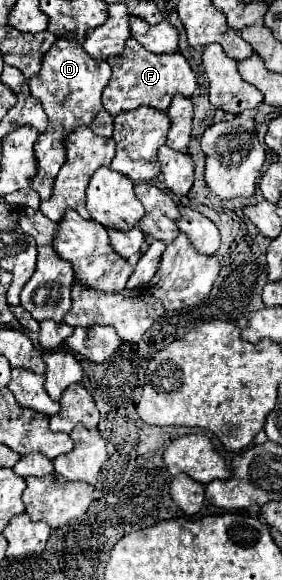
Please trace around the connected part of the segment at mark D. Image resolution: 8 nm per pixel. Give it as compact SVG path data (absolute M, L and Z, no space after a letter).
M58 37L56 43L50 47L50 53L42 57L42 69L38 71L38 77L32 77L30 93L36 97L46 115L48 115L48 127L46 133L40 133L34 143L34 153L38 161L38 173L34 175L30 189L34 189L42 201L50 199L52 195L52 183L58 175L62 163L64 163L64 137L78 129L80 125L90 125L94 117L104 109L102 107L102 89L110 81L110 65L104 59L92 59L84 53L82 45L74 45L70 37Z

